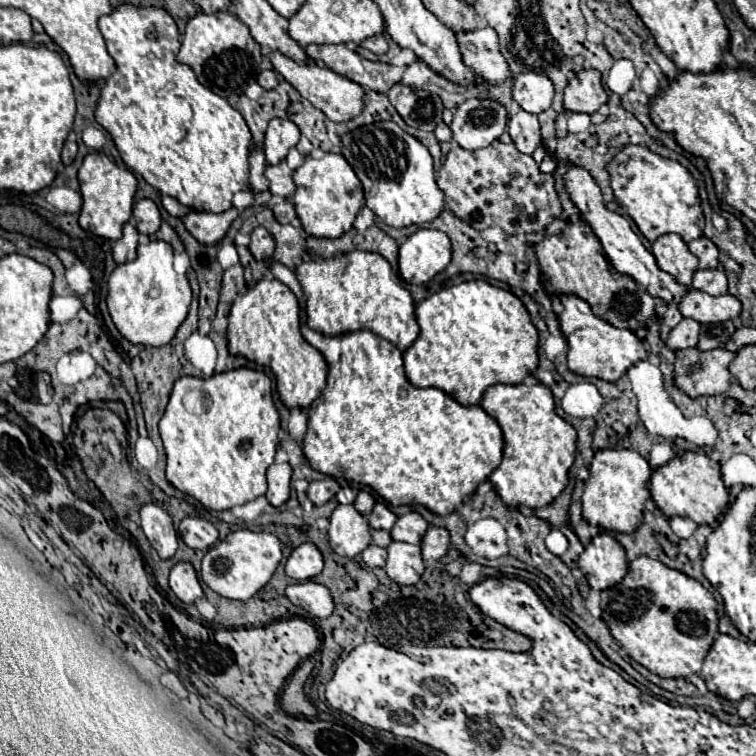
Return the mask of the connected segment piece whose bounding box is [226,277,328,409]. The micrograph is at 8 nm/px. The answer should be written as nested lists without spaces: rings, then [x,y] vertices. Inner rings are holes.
[[[262,279],[238,293],[228,315],[228,349],[232,357],[244,357],[268,367],[278,381],[278,393],[286,407],[308,409],[326,387],[326,361],[302,337],[298,297],[278,279]]]

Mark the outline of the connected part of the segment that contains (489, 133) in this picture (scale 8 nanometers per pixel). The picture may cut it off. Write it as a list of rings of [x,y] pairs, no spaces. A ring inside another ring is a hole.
[[[492,97],[466,99],[456,111],[452,129],[452,141],[464,149],[482,149],[498,139],[508,125],[506,107]]]

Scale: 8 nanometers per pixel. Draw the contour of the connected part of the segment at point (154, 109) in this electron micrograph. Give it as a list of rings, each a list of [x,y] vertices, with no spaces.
[[[120,3],[100,21],[100,31],[106,39],[108,53],[116,61],[116,71],[106,79],[96,103],[96,121],[112,135],[122,161],[144,177],[148,185],[162,195],[178,199],[196,211],[222,213],[230,209],[230,199],[236,191],[250,189],[248,181],[248,147],[252,143],[250,129],[244,117],[210,89],[198,83],[188,65],[176,61],[180,51],[178,25],[162,7],[136,7]]]

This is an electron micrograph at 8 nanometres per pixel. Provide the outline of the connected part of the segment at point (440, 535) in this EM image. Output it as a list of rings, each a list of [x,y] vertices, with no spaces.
[[[430,527],[420,547],[424,559],[442,559],[450,547],[450,533],[444,527]]]

